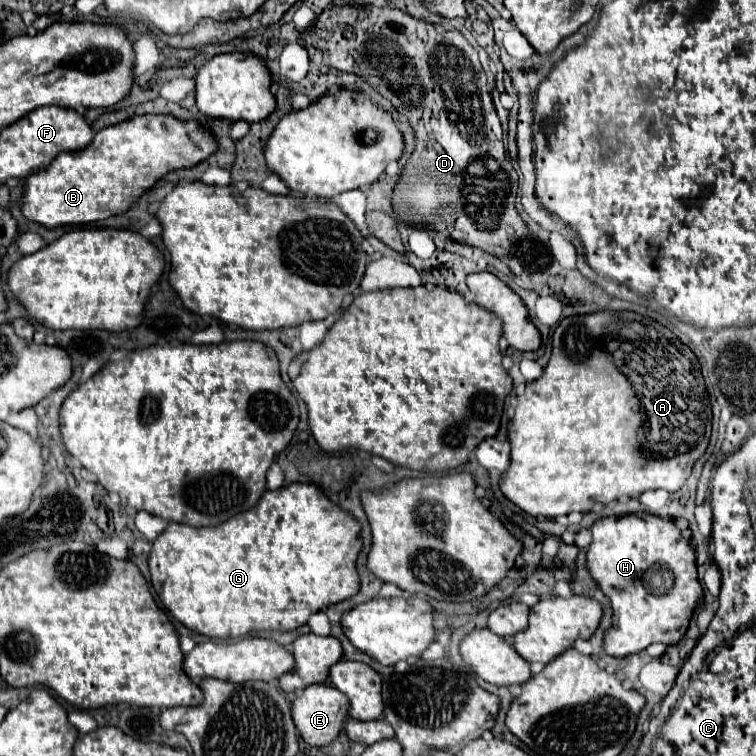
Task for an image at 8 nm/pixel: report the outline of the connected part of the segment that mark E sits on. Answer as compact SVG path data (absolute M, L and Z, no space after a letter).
M319 683L319 685L309 685L305 689L305 693L293 701L291 717L293 717L297 731L305 739L305 743L309 743L313 747L323 747L323 745L329 745L343 729L343 723L347 717L347 707L349 707L349 701L345 699L345 695L341 695L335 687L327 687L327 685Z

